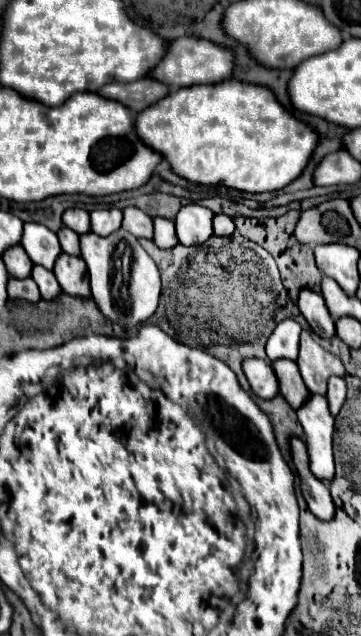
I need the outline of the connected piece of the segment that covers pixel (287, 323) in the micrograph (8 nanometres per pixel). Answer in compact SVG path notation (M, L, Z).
M284 319L284 323L276 325L276 331L270 335L266 343L268 361L276 359L296 361L298 341L300 341L300 325L294 319Z

